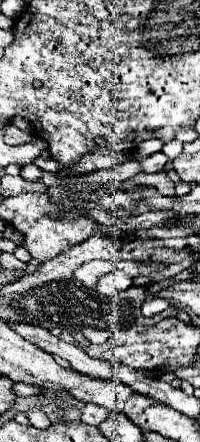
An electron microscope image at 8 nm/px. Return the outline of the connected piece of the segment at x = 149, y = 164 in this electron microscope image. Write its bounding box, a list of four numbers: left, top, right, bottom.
[140,152,170,172]

